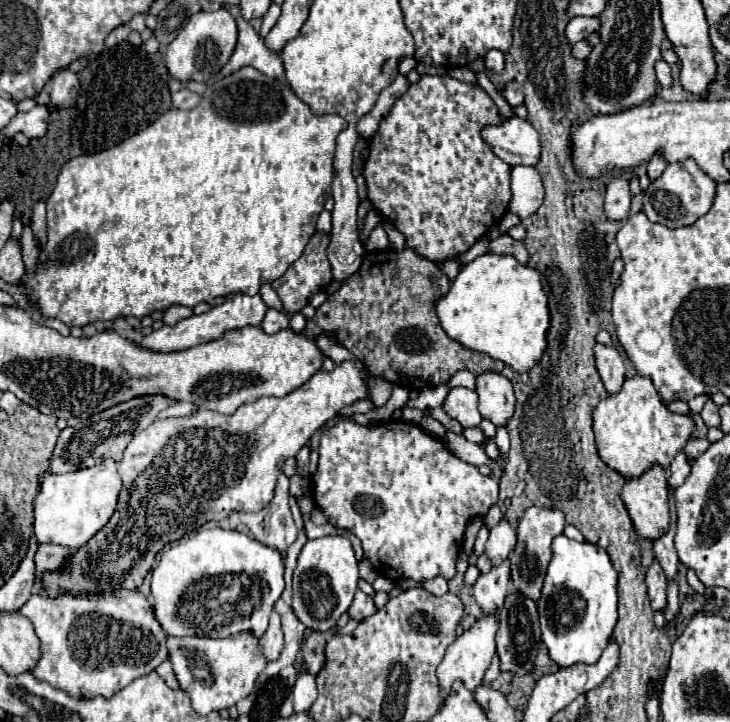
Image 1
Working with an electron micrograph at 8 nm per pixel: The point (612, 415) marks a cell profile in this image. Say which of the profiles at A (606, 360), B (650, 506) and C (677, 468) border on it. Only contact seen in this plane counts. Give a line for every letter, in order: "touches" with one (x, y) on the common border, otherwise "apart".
A: touches (620, 388)
B: touches (648, 469)
C: touches (673, 459)

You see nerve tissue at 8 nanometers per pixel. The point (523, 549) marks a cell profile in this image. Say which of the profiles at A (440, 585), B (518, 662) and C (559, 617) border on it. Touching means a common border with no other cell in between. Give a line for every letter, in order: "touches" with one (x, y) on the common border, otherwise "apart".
A: apart
B: touches (523, 595)
C: touches (548, 565)

